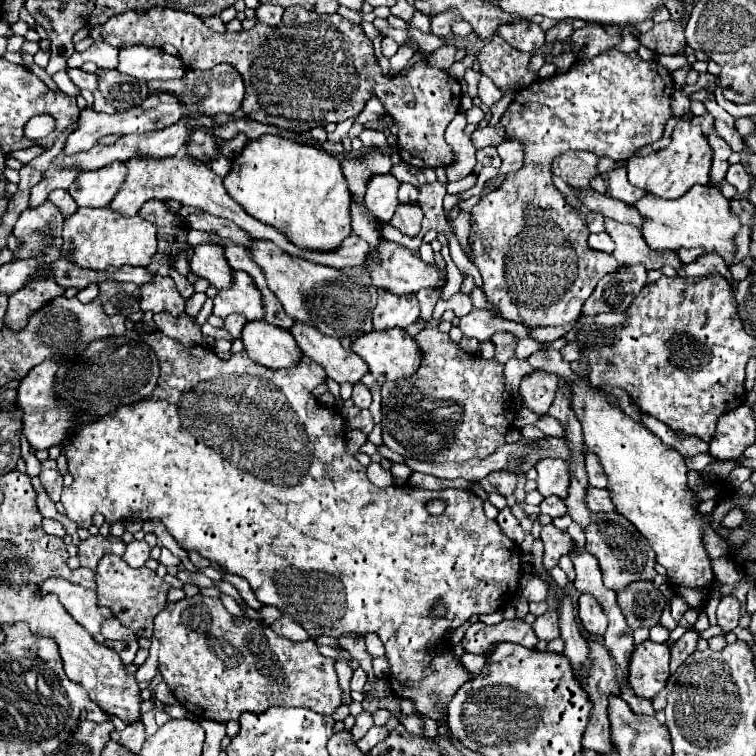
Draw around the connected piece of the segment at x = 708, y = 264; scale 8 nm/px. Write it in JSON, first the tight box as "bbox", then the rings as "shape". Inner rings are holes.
{"bbox":[685,254,733,284],"shape":[[[703,254],[703,256],[699,256],[695,262],[685,264],[685,272],[687,272],[687,276],[707,276],[707,274],[717,272],[717,274],[721,274],[723,278],[727,278],[733,284],[733,276],[729,272],[729,266],[719,254]]]}

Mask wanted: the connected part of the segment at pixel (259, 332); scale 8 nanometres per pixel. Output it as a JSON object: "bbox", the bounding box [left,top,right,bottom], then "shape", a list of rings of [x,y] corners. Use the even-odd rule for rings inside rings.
{"bbox":[241,320,301,368],"shape":[[[265,320],[247,322],[241,340],[249,358],[267,368],[291,368],[301,358],[291,332]]]}

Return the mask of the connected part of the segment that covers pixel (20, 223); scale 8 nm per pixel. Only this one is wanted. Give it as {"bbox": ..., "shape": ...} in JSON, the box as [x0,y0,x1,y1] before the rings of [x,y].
{"bbox":[13,202,63,266],"shape":[[[49,202],[35,210],[25,210],[13,226],[13,236],[21,240],[19,248],[13,252],[13,262],[33,258],[37,266],[43,266],[57,260],[63,244],[61,226],[63,216]]]}

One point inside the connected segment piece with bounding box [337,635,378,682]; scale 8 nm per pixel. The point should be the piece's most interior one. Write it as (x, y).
(354, 645)

